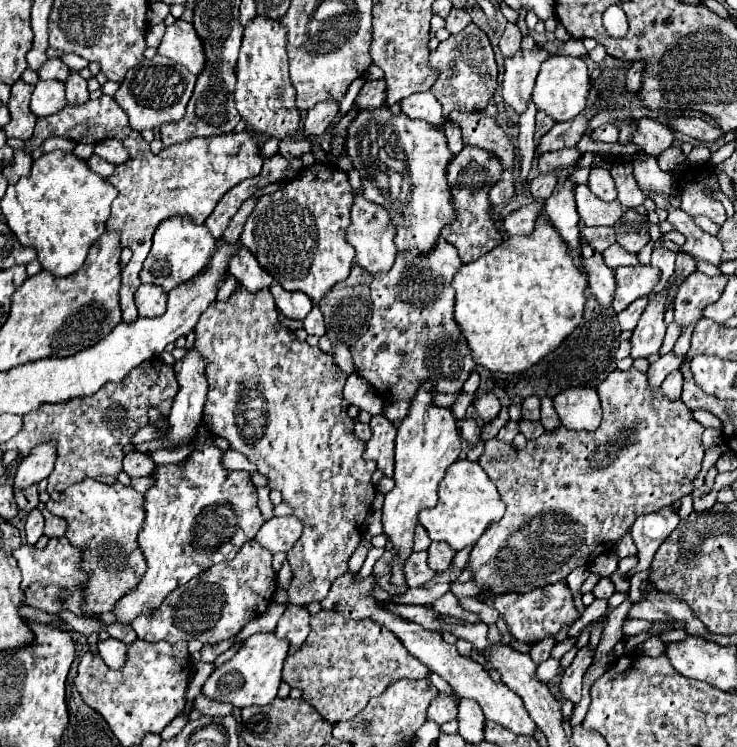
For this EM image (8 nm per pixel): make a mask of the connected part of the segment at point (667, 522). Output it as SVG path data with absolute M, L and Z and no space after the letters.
M672 506L662 508L654 514L644 514L636 518L630 536L638 546L638 564L627 573L627 580L644 570L650 568L650 562L658 550L658 546L670 536L670 532L678 526L680 516L674 512Z

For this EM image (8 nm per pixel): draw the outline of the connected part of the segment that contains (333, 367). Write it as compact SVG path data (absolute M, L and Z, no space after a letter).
M246 288L234 292L226 302L212 302L206 312L202 312L196 328L194 328L194 334L196 334L196 344L194 348L200 352L200 356L206 360L206 378L208 378L208 400L206 400L206 406L204 406L204 422L208 424L208 428L212 430L214 436L222 436L224 440L228 440L230 444L230 450L236 450L236 452L242 452L252 464L256 464L258 468L258 474L262 474L266 480L268 480L268 488L270 490L278 490L282 494L282 500L294 510L292 514L304 524L304 532L302 536L298 538L298 542L292 546L292 550L288 552L288 564L294 572L294 578L290 582L290 588L288 588L288 596L290 596L290 604L294 605L308 605L314 600L322 600L334 578L340 578L342 574L348 572L348 558L350 554L354 552L354 548L358 546L358 540L360 540L360 528L364 526L364 520L370 512L370 506L372 506L372 500L374 500L374 494L376 494L376 488L372 484L372 474L376 470L374 462L366 462L362 460L362 452L364 452L364 442L360 442L356 436L354 436L354 422L352 418L348 418L346 410L342 408L342 388L344 388L344 382L346 382L346 374L338 368L338 364L334 362L334 356L332 354L326 354L320 350L320 346L310 346L306 342L298 342L288 328L284 328L280 322L278 322L278 310L276 310L276 304L274 304L274 298L270 294L268 288L252 294L248 292Z

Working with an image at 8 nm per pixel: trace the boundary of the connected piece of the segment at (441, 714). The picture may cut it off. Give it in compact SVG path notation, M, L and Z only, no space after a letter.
M438 694L434 698L434 702L430 704L430 708L428 708L426 720L432 720L438 726L442 726L442 724L446 724L446 722L450 722L454 718L456 718L456 702L450 696Z

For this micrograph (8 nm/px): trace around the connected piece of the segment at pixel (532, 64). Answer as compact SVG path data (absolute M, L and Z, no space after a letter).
M520 50L516 56L504 60L504 84L502 98L518 114L526 112L526 106L532 102L532 90L540 64L550 56L548 50Z

